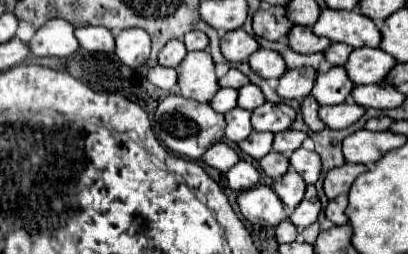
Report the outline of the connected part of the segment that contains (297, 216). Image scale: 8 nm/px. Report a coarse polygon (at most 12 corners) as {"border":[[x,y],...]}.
{"border":[[314,186],[290,214],[290,222],[302,230],[318,220],[322,204]]}

